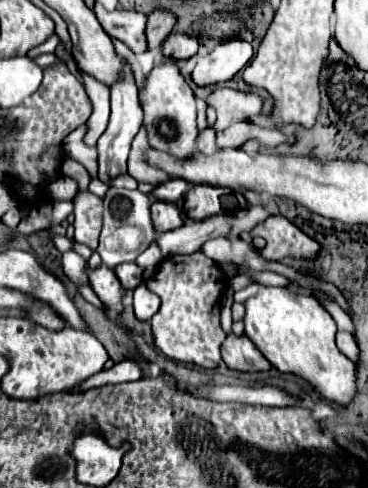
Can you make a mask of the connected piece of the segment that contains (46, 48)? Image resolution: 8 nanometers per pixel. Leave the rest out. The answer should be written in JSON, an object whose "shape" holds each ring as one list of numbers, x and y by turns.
{"shape":[[51,35,44,43,33,47,33,49,27,53,27,57,37,57,37,55,41,55,41,53,55,53,57,43,59,43,59,37,57,37,57,35]]}

